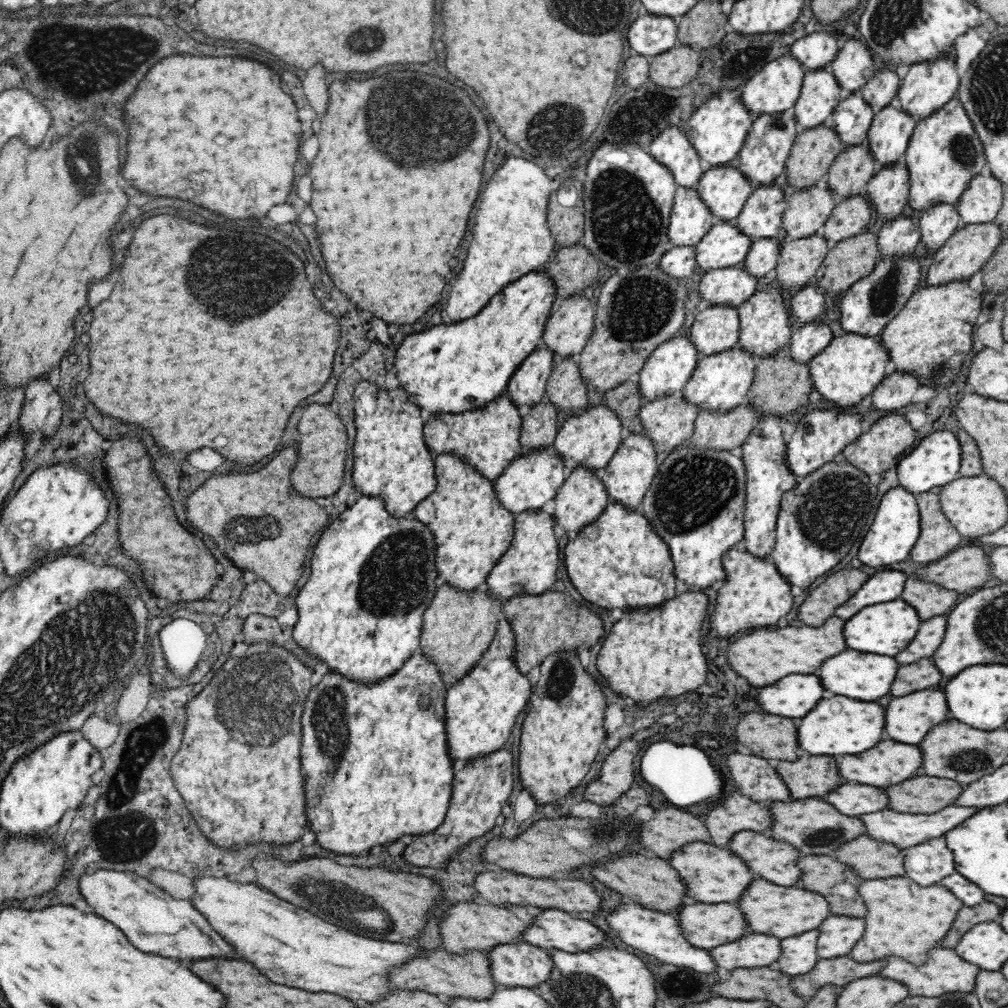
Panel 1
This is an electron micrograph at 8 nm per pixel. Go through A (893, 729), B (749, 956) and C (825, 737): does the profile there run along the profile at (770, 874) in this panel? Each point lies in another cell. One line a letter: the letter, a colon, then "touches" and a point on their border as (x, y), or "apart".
A: apart
B: apart
C: apart

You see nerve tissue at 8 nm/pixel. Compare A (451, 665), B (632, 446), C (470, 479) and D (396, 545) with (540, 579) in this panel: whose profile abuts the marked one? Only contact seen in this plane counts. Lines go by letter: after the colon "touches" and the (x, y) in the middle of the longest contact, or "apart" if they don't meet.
A: touches (491, 596)
B: apart
C: touches (504, 552)
D: apart

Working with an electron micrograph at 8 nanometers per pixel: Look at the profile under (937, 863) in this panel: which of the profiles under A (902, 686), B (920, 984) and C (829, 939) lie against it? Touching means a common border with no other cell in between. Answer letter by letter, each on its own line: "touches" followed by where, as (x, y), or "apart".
A: apart
B: apart
C: apart

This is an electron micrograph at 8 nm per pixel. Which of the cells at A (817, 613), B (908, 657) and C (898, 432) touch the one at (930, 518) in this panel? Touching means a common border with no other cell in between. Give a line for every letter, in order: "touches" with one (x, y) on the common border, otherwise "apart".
A: apart
B: apart
C: apart

